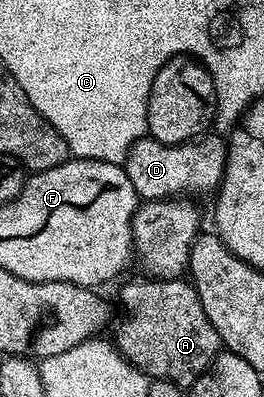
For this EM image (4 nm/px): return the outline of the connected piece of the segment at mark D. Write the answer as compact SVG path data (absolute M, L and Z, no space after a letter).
M146 135L129 149L123 168L142 202L164 201L178 195L193 195L189 193L212 194L225 174L228 154L229 146L221 135L206 135L183 145L164 145Z

